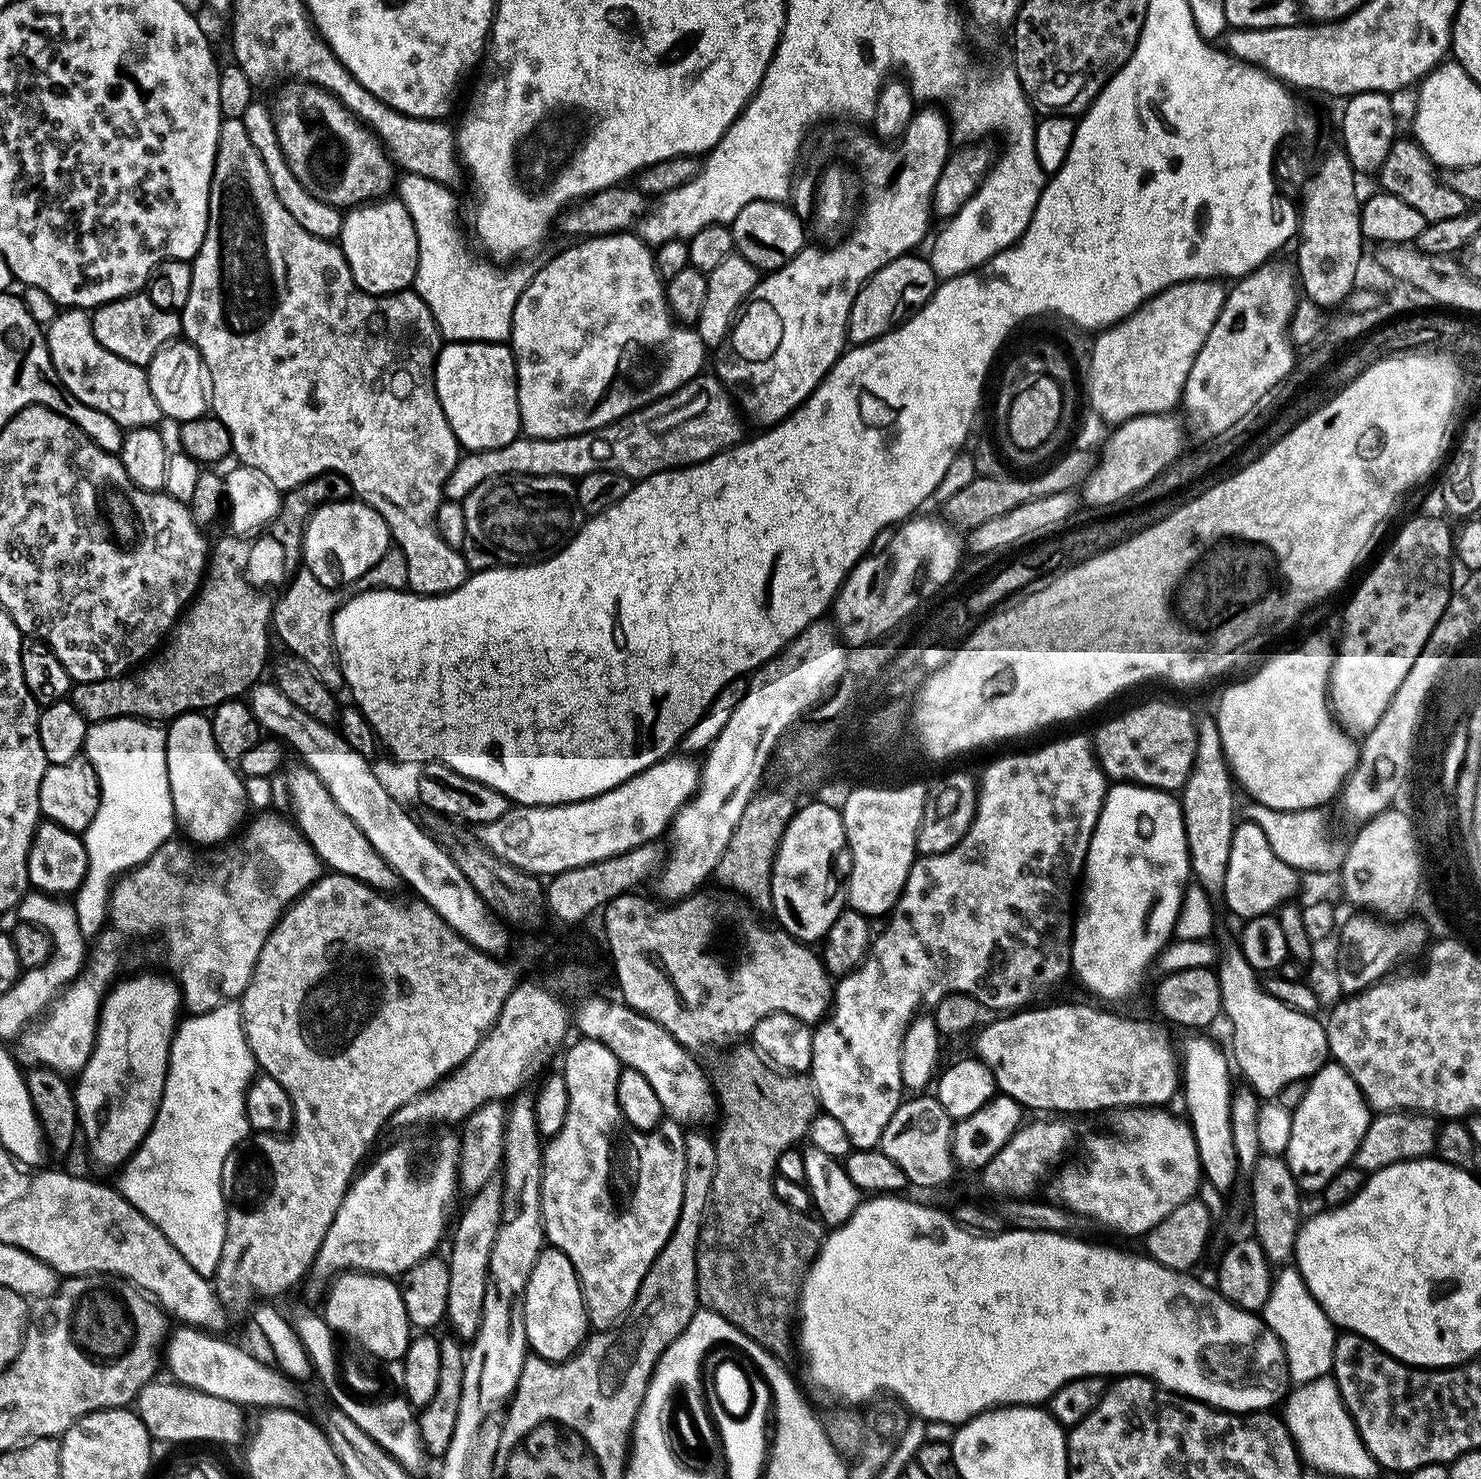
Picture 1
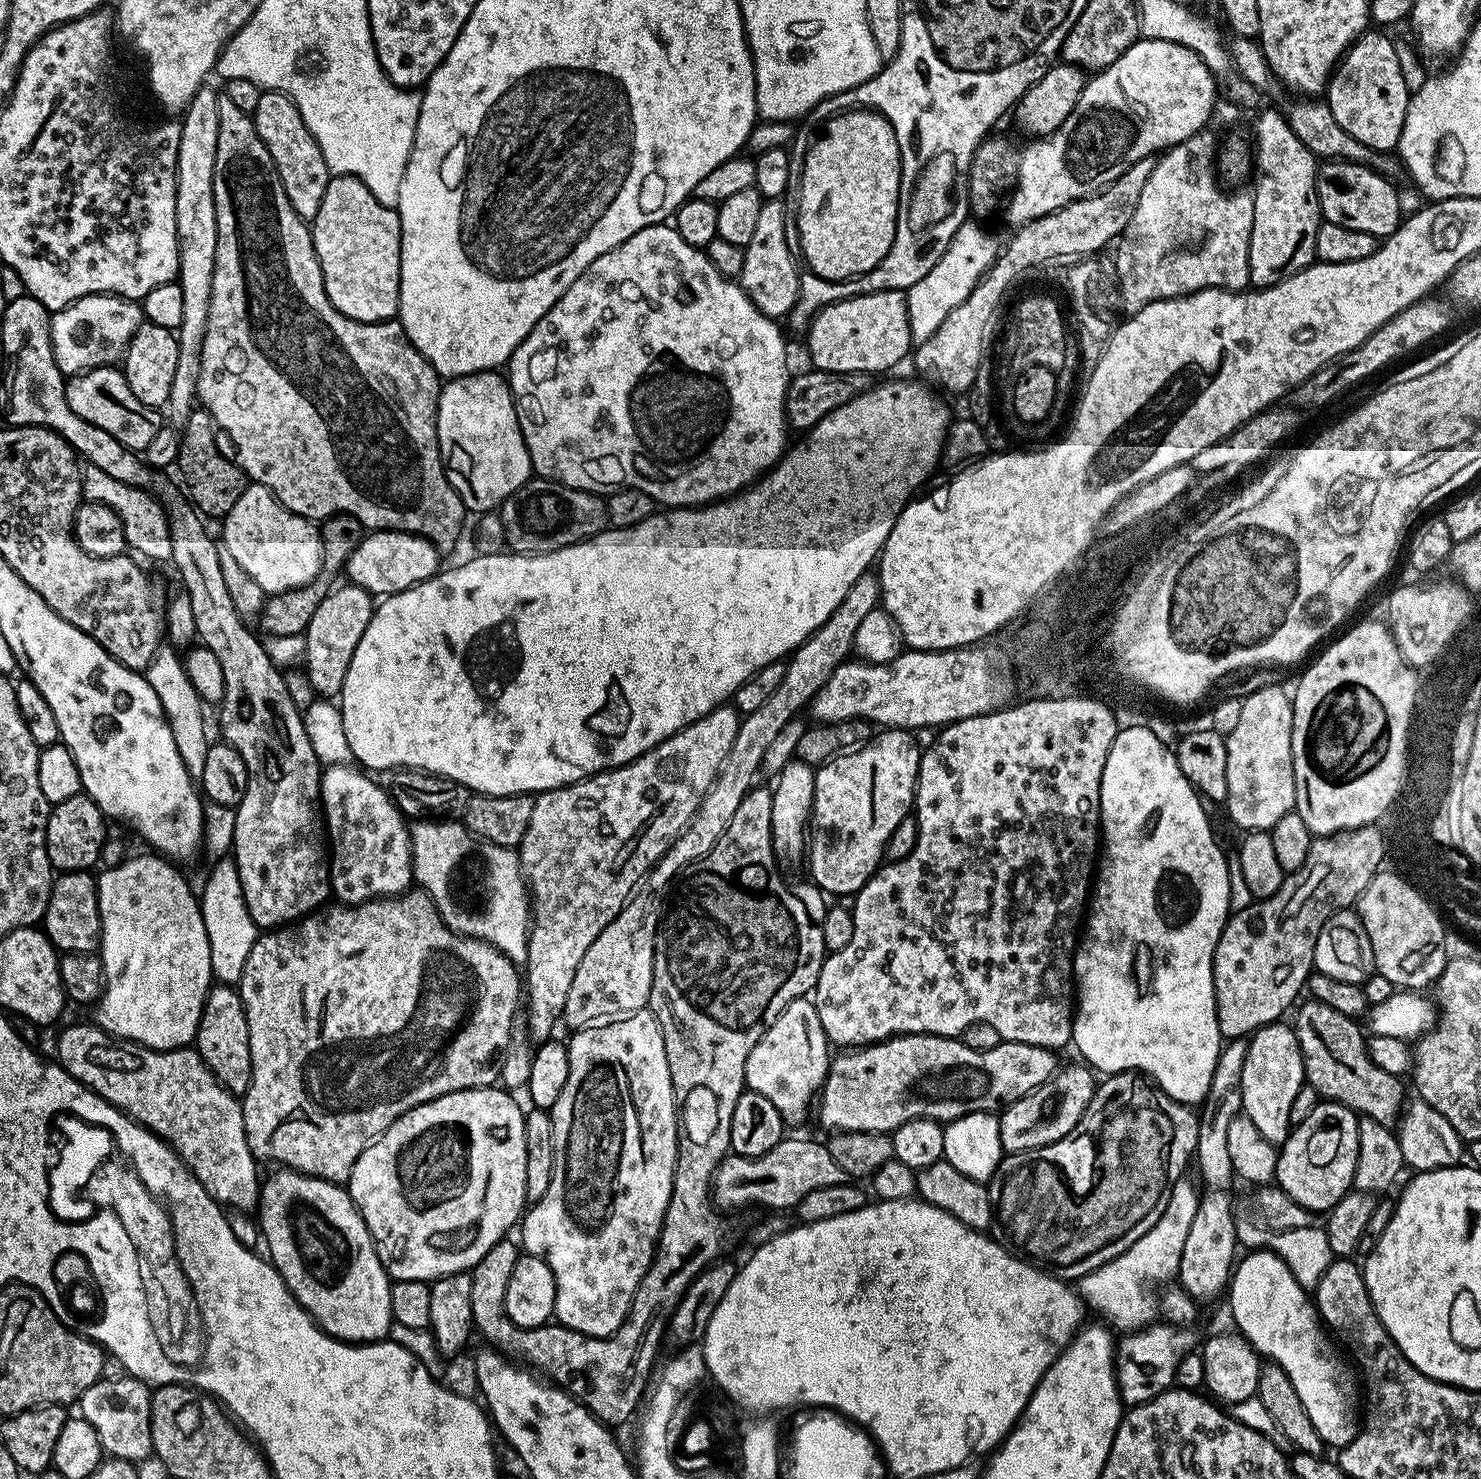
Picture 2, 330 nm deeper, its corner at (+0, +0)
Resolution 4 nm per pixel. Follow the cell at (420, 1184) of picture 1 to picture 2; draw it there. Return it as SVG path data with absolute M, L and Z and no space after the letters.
M489 1086L451 1092L425 1104L414 1106L414 1110L402 1114L371 1146L362 1150L358 1162L354 1162L354 1170L346 1181L346 1187L350 1198L360 1212L360 1217L364 1219L370 1230L372 1241L376 1244L376 1253L382 1262L384 1271L393 1281L422 1280L431 1282L455 1272L468 1272L484 1257L486 1250L490 1250L490 1246L505 1239L508 1231L512 1227L512 1231L517 1227L528 1200L526 1194L526 1126L524 1125L526 1112L525 1109L520 1109L519 1102L512 1096L515 1095L503 1087Z

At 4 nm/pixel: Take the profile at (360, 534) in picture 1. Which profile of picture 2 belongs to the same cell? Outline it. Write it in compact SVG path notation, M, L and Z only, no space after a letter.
M372 530L365 535L354 554L350 554L346 576L351 583L371 592L373 597L387 598L435 576L442 568L440 560L441 552L425 536L395 530Z

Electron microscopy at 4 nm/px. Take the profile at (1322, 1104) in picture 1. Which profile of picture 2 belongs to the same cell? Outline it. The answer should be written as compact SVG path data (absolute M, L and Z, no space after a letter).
M1318 1102L1306 1122L1295 1125L1276 1157L1275 1183L1296 1203L1315 1214L1324 1214L1353 1187L1358 1162L1357 1113L1345 1104Z

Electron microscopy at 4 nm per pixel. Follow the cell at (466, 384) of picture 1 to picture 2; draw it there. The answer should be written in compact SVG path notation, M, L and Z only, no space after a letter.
M499 371L475 372L469 376L449 379L441 387L440 400L436 404L436 433L446 478L469 513L483 514L499 509L504 500L517 492L533 475L530 454L522 438L516 403L512 397L512 387Z

